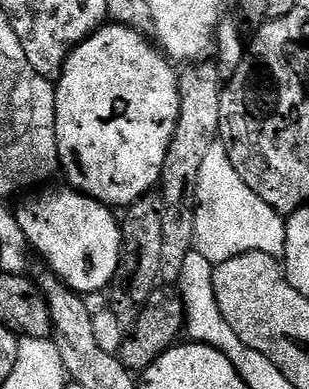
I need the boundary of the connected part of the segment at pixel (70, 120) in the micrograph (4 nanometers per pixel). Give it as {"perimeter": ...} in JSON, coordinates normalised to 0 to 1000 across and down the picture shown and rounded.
{"perimeter":[[[343,62],[307,80],[282,103],[269,103],[223,139],[210,175],[197,183],[178,211],[184,254],[178,257],[178,339],[184,342],[184,398],[197,414],[194,445],[233,486],[311,519],[337,519],[356,535],[401,535],[421,530],[437,514],[472,506],[482,488],[511,476],[528,442],[528,411],[540,411],[540,380],[553,370],[553,350],[566,350],[566,319],[579,308],[579,226],[573,224],[576,183],[563,162],[472,90],[453,87],[417,67],[388,62]]]}

